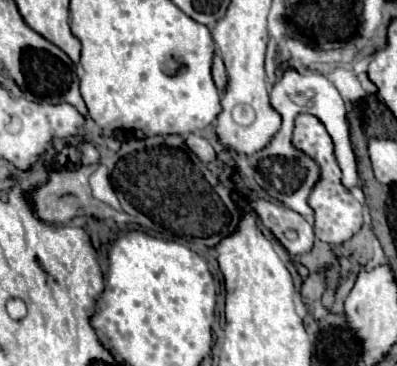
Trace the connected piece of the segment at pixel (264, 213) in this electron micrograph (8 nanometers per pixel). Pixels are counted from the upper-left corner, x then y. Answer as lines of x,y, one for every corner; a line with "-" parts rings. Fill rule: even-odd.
249,199
247,205
257,213
257,219
275,235
291,257
311,251
315,239
313,225
309,225
299,213
277,201
265,199

